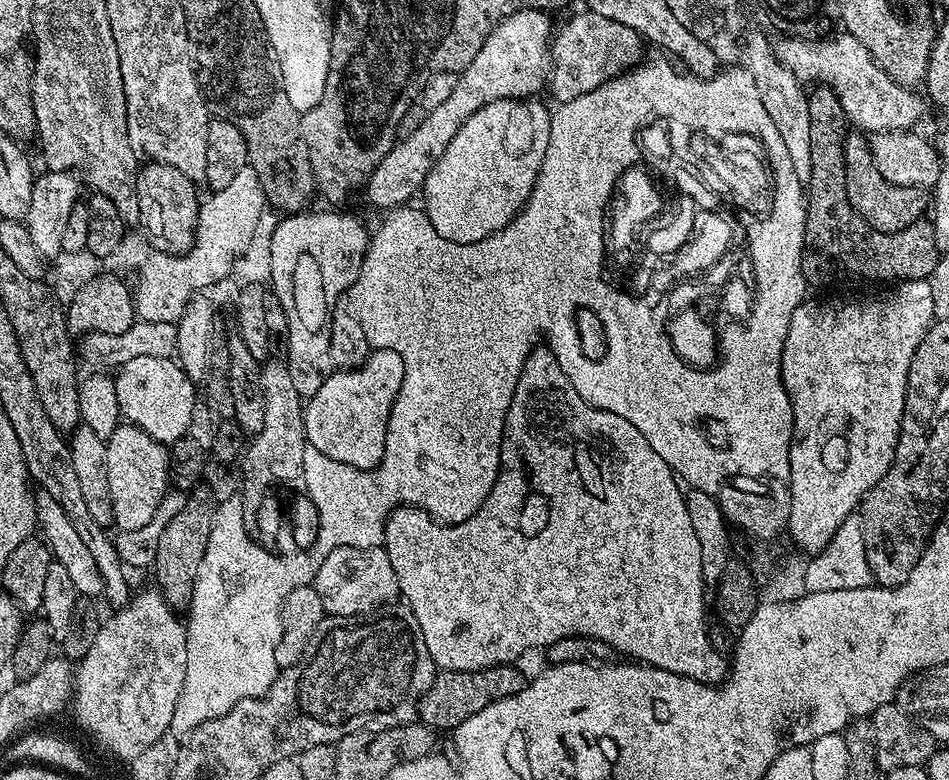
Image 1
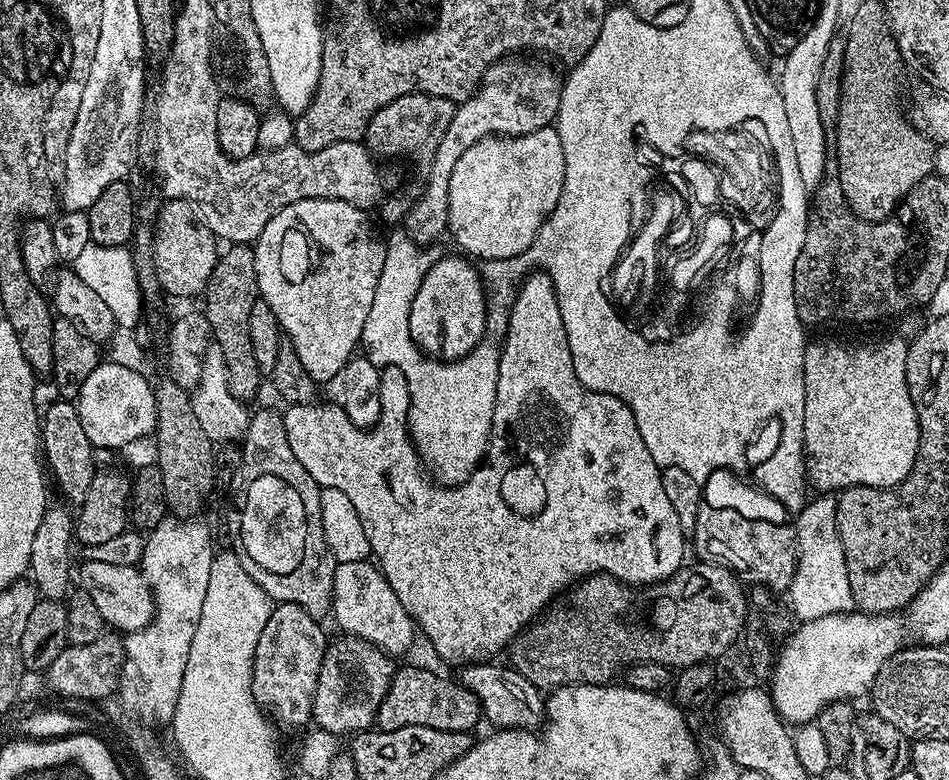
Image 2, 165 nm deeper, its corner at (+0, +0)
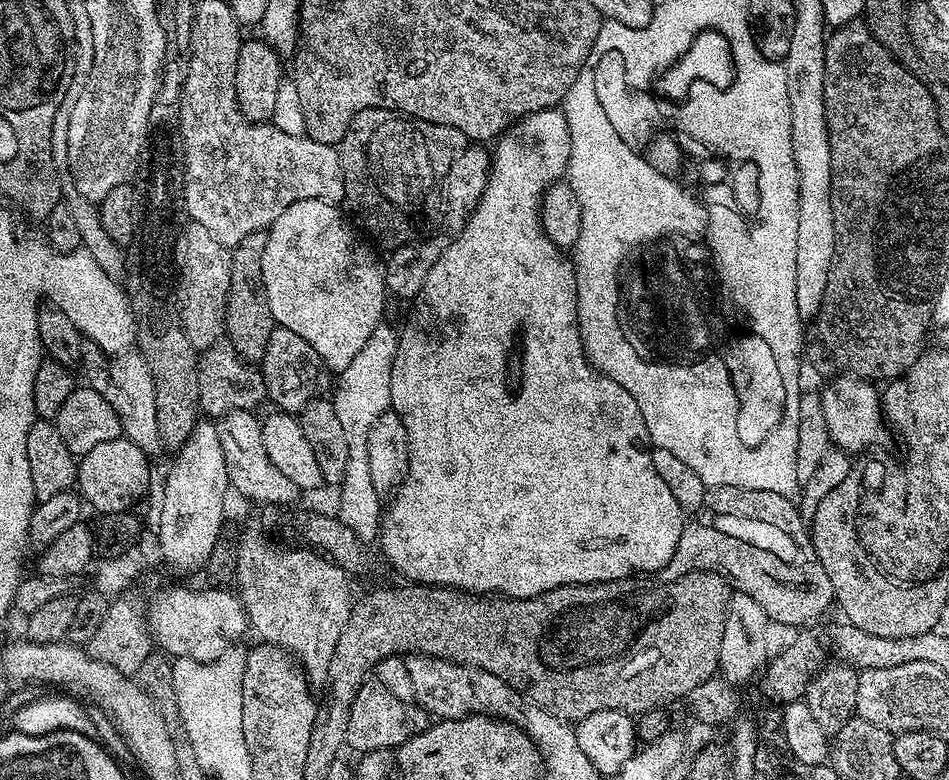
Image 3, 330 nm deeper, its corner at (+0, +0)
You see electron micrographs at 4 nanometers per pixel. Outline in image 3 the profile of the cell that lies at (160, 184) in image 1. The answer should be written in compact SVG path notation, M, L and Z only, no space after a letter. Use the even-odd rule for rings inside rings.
M189 223L176 241L176 266L178 269L178 299L180 321L197 350L213 348L221 343L225 335L224 319L230 294L230 262L232 253L229 245L218 242L210 230L201 224Z

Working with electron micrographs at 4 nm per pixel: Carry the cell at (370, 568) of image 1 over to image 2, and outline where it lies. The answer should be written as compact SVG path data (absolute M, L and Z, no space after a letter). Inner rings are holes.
M371 559L337 563L330 616L336 619L341 633L361 636L394 658L406 653L412 646L414 625L410 614L402 602L398 602L398 594L390 590L390 582L386 582L384 573Z

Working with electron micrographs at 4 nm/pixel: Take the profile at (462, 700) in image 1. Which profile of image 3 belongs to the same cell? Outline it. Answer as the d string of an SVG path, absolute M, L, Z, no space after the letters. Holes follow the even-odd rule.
M369 678L356 690L354 704L350 706L350 720L346 722L345 745L356 754L374 750L395 750L409 738L429 727L426 712L415 703L399 700L375 678Z

